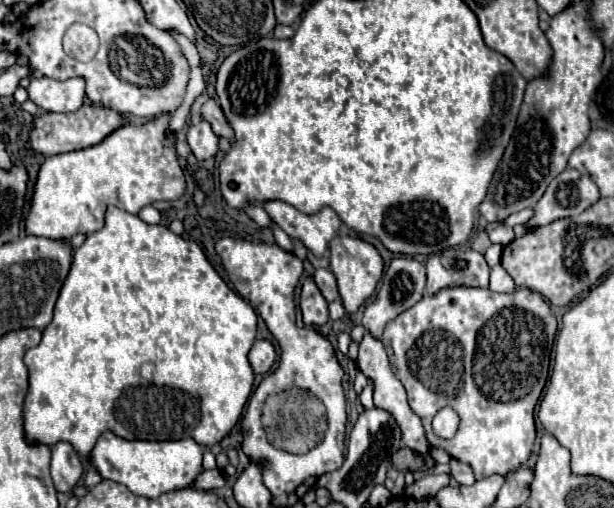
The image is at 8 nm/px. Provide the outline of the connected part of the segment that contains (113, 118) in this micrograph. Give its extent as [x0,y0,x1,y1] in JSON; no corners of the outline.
[31,105,123,155]

